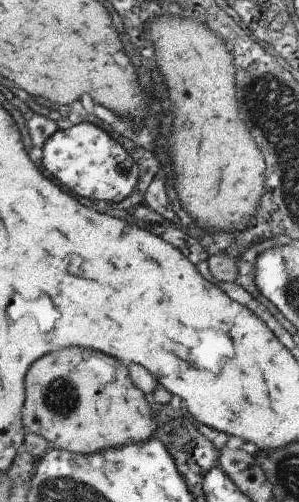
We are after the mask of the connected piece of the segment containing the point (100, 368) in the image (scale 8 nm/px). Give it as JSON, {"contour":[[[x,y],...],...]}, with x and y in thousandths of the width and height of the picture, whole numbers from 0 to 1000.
{"contour":[[[258,689],[167,699],[97,731],[84,775],[84,859],[140,867],[191,894],[308,904],[522,867],[525,843],[485,785],[425,747],[425,731],[338,699]]]}

